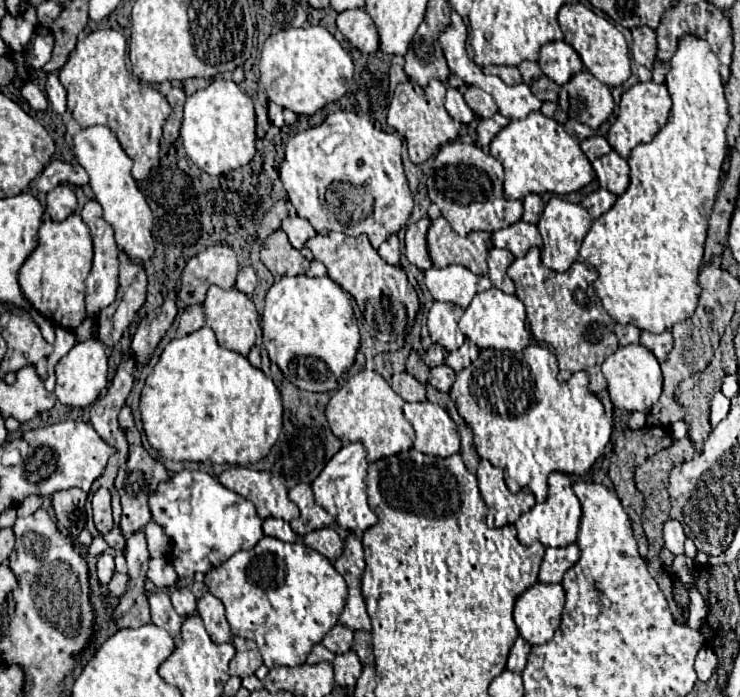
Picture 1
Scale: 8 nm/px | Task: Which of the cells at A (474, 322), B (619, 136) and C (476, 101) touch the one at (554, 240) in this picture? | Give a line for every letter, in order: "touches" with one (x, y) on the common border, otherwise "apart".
A: apart
B: apart
C: apart

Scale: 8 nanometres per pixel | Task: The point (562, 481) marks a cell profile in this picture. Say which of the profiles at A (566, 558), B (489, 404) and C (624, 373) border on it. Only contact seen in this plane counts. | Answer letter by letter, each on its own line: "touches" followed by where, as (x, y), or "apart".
A: touches (560, 546)
B: touches (548, 486)
C: apart

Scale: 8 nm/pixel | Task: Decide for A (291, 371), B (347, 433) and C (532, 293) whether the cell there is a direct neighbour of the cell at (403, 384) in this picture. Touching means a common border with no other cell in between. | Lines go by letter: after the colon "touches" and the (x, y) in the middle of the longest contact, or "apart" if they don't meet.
A: apart
B: touches (396, 392)
C: apart

